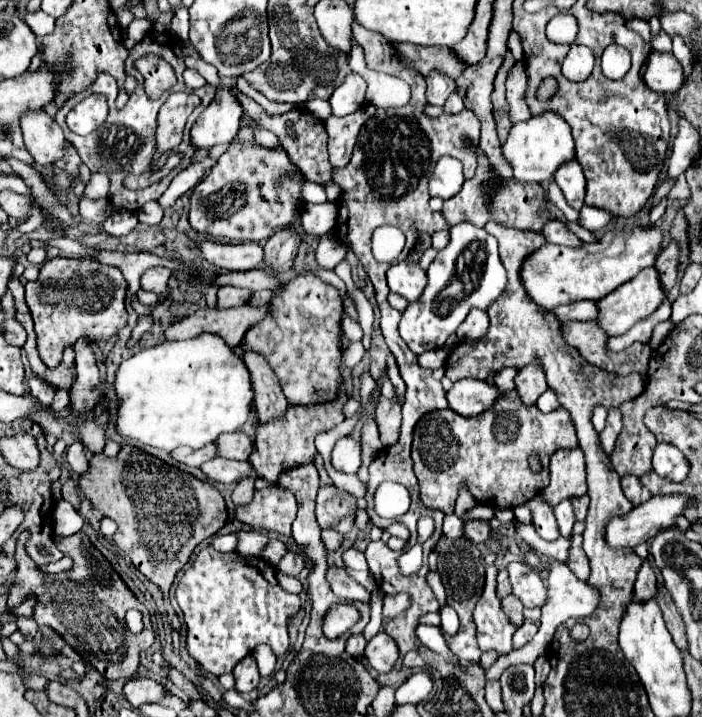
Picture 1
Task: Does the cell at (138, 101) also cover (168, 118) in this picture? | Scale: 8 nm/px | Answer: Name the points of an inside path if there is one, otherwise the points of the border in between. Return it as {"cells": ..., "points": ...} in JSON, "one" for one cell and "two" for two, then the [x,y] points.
{"cells":"two","points":[[152,165],[156,151],[158,112],[165,101]]}

